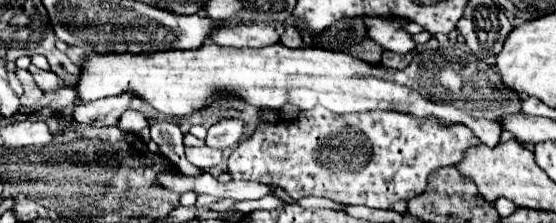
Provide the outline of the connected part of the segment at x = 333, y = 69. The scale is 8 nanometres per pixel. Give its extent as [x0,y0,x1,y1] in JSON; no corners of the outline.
[77,42,521,146]

